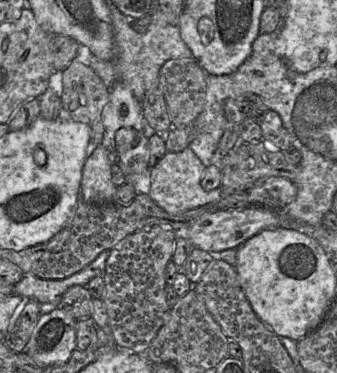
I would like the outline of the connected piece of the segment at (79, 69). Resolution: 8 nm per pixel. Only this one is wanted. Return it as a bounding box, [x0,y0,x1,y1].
[59,54,109,157]

